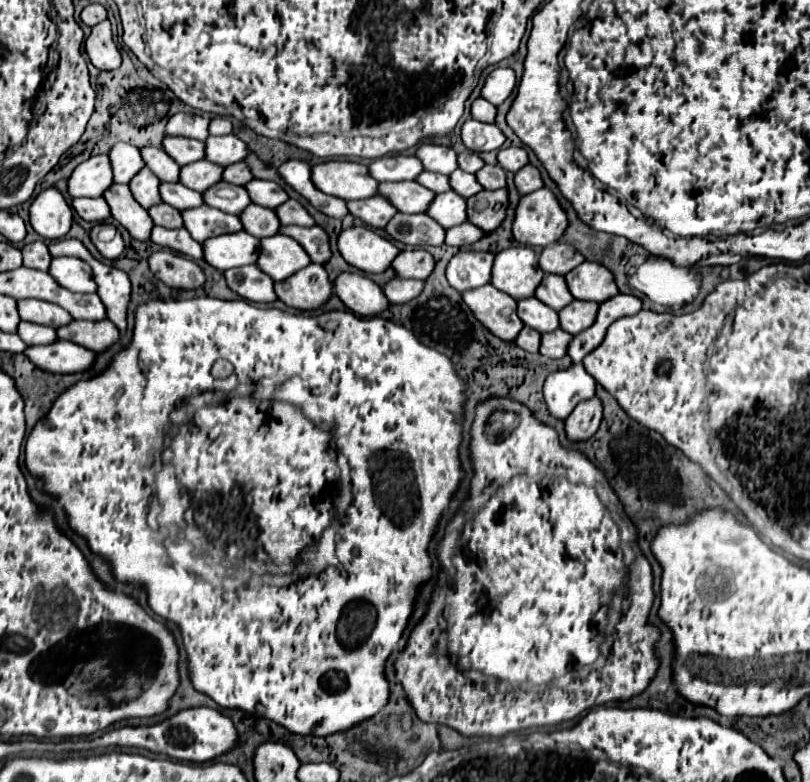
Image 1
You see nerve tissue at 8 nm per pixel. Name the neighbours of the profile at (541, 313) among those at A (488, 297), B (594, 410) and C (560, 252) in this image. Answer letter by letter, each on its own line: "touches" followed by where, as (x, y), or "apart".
A: touches (519, 316)
B: apart
C: apart

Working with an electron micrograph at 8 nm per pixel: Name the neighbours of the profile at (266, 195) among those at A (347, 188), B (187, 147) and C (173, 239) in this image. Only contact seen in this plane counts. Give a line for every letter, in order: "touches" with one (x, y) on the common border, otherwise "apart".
A: apart
B: apart
C: apart

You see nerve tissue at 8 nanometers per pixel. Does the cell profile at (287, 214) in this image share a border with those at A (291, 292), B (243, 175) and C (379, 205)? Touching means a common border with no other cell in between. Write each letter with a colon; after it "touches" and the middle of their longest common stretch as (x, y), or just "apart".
A: apart
B: apart
C: apart

